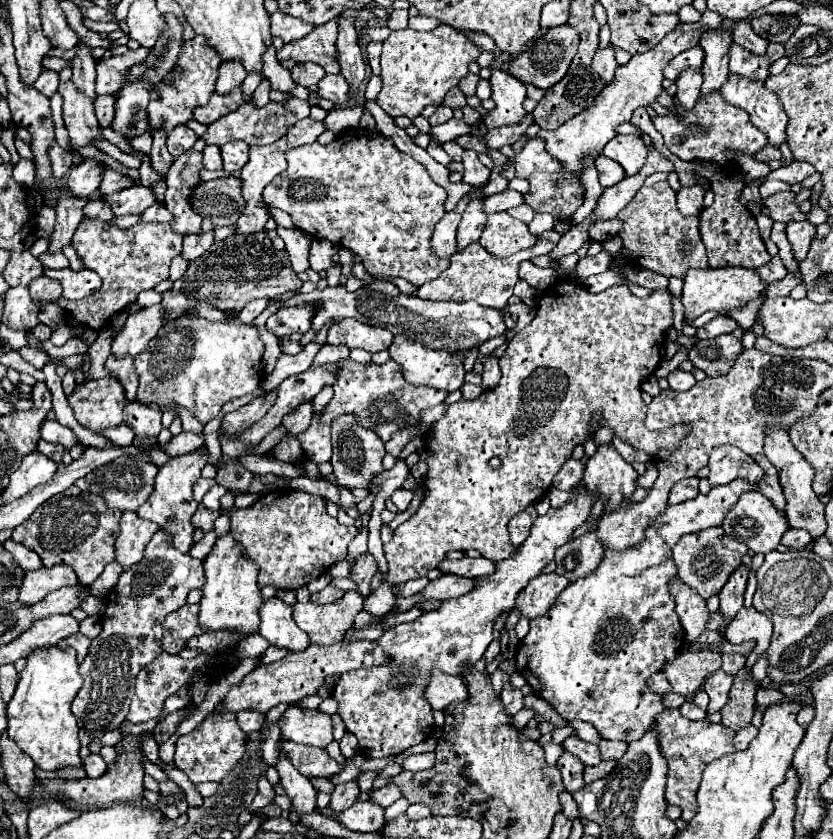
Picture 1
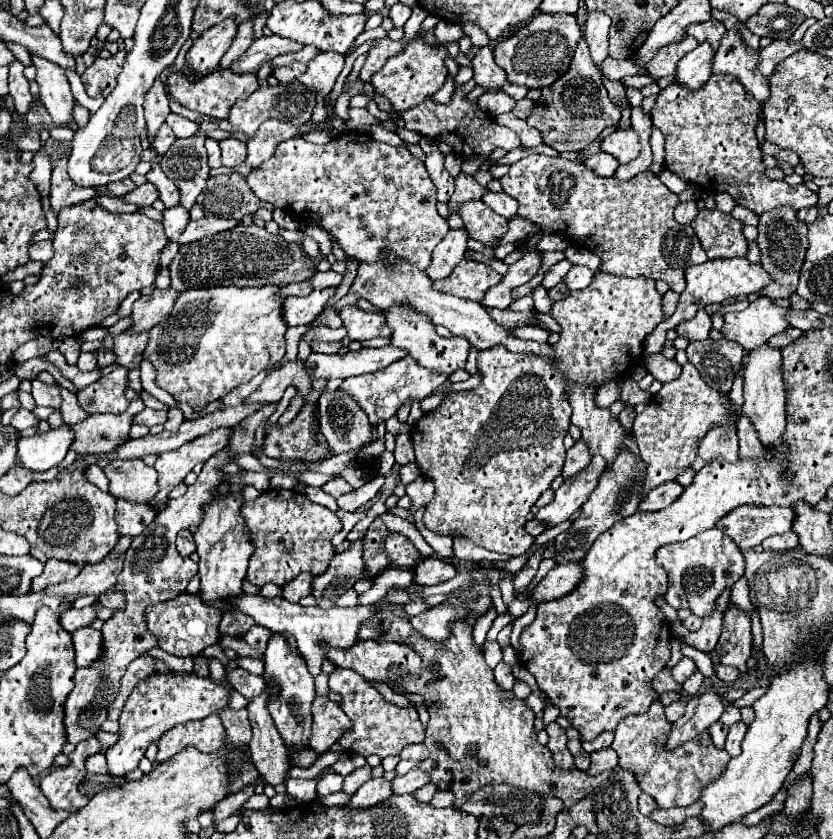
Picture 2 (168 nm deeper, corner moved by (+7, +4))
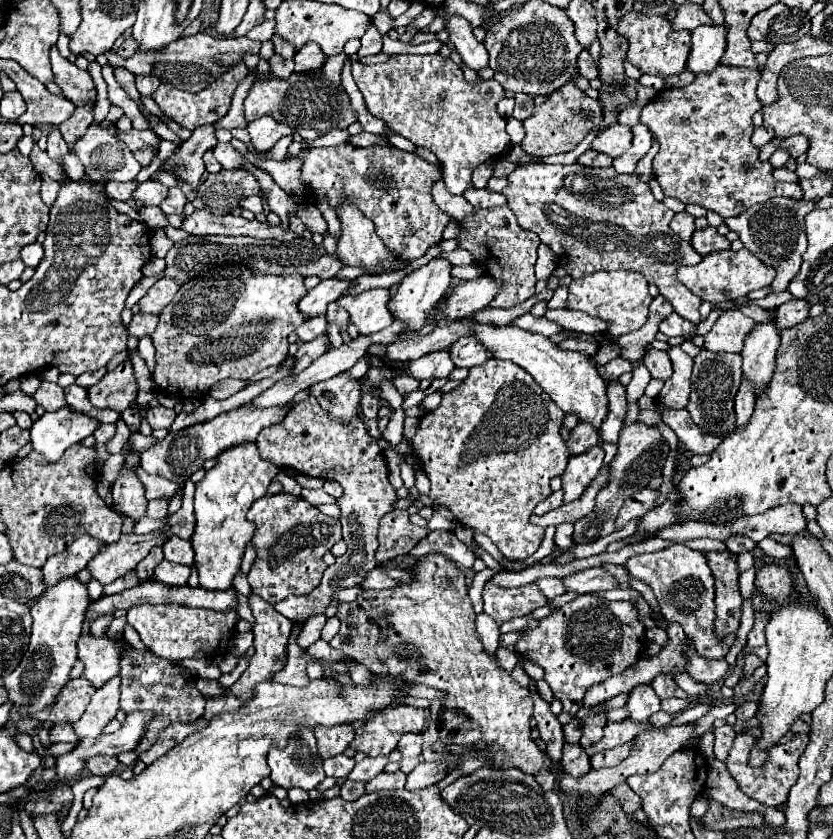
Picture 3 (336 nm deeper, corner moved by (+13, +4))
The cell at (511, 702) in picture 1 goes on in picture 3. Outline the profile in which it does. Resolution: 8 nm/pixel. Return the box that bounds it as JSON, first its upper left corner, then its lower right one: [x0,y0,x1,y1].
[497,648,517,674]

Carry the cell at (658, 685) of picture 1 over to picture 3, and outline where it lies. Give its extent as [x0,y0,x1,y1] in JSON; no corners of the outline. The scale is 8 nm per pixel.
[651,674,687,698]

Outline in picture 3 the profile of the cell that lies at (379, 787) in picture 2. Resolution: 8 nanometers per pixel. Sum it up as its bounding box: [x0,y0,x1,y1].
[365,772,405,794]

